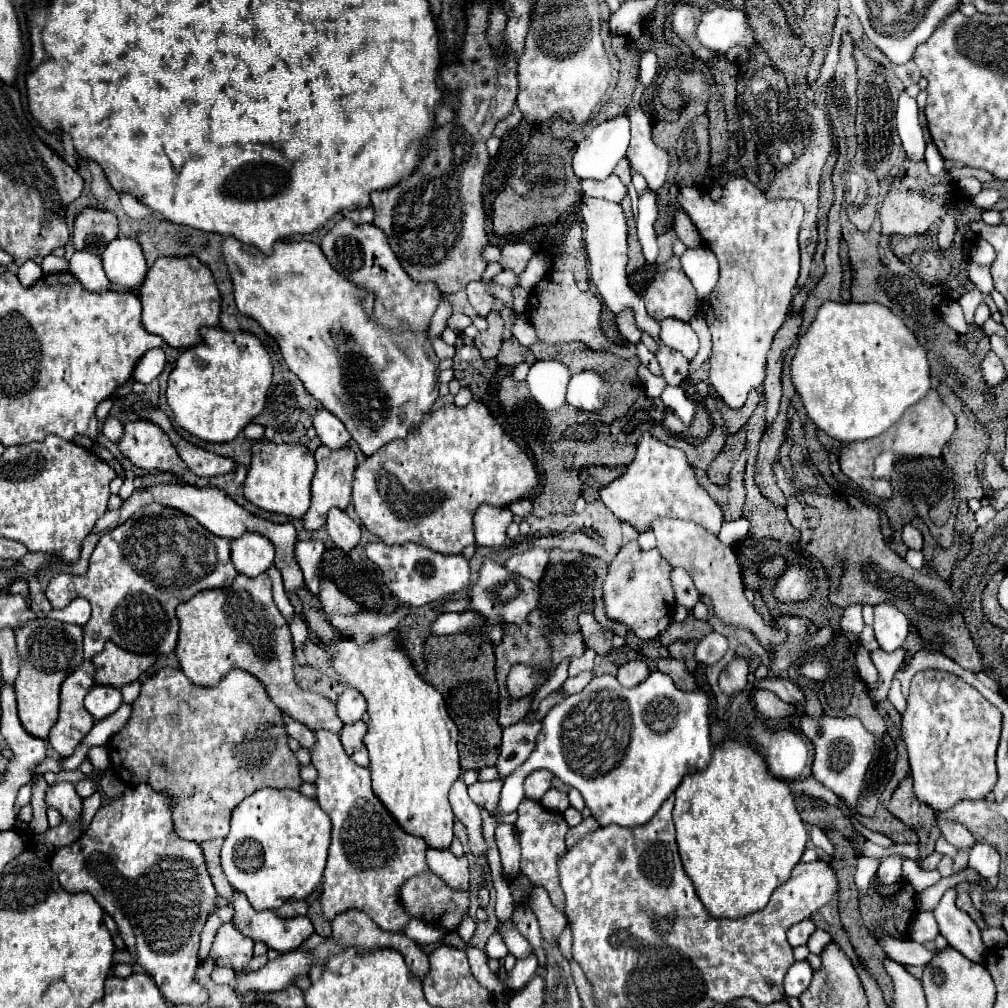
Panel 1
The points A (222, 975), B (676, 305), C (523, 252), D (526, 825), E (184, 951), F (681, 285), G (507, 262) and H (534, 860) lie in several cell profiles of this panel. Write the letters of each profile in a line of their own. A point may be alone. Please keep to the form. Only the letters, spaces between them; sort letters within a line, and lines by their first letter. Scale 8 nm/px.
A
B F
C G
D H
E

